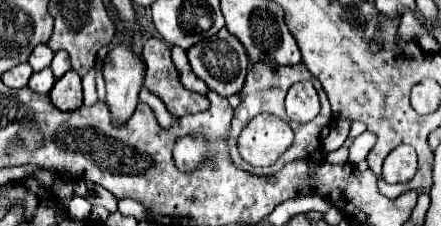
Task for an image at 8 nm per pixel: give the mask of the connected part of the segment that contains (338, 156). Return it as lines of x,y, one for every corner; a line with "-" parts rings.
352,138
346,140
346,144
334,152
329,152
326,156
325,161
330,162
331,164
342,164
348,160
348,148
352,144

